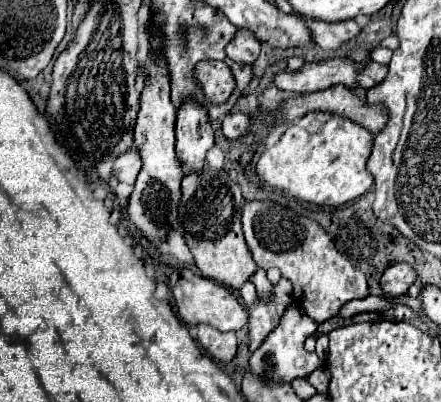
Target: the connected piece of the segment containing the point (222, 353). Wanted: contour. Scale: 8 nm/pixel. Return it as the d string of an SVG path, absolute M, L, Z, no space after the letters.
M208 324L198 326L198 344L212 356L216 362L230 362L236 354L236 332L220 332Z

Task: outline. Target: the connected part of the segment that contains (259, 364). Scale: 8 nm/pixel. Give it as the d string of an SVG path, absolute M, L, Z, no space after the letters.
M290 304L286 308L280 324L266 336L266 340L260 344L260 348L256 348L256 352L252 352L250 370L254 374L276 378L276 380L282 380L282 382L292 382L294 378L308 376L310 372L314 372L322 364L320 358L316 356L316 352L304 350L304 340L310 334L314 334L316 328L318 328L318 324L310 316L306 316L296 304Z

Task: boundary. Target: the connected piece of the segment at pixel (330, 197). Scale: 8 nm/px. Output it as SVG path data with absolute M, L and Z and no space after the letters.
M310 112L292 122L282 140L268 148L258 164L258 176L272 188L280 188L294 198L318 204L340 206L366 194L374 178L366 170L374 134L364 126L330 112Z

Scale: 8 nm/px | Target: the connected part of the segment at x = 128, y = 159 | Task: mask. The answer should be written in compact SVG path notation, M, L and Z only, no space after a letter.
M132 146L128 152L124 152L124 154L114 162L112 174L116 174L116 178L118 178L120 182L134 184L138 172L140 172L140 168L142 168L142 164L140 164L140 154L138 154L138 150Z

